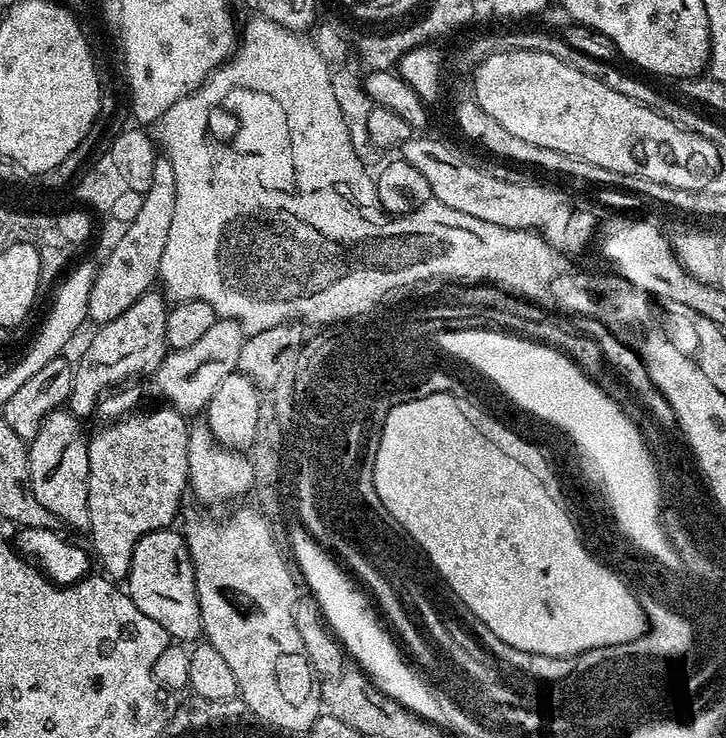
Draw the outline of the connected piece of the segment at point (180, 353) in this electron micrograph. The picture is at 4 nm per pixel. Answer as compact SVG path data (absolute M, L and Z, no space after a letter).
M217 318L214 326L210 326L210 330L206 330L206 334L202 334L202 338L194 342L194 346L169 351L154 373L156 388L164 399L161 401L181 414L203 413L210 398L214 398L214 390L222 386L222 378L237 371L239 351L242 350L245 339L246 333L242 331L239 323Z

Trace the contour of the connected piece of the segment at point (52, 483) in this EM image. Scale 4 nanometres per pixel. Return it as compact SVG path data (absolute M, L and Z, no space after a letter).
M67 410L52 412L38 434L28 444L32 492L56 516L61 525L87 529L90 522L88 505L88 436L80 429L81 421Z

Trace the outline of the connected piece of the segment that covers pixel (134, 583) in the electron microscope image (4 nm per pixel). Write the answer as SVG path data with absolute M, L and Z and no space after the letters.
M171 527L159 528L136 543L126 577L126 591L134 606L138 606L146 618L154 618L173 641L196 642L201 639L204 627L192 559L183 535L172 531Z

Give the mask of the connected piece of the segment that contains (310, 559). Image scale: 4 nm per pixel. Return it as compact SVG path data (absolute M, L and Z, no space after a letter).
M299 530L299 532L294 533L292 536L292 552L296 555L297 564L295 564L295 567L298 569L298 572L298 567L300 567L301 573L299 572L299 575L302 577L302 580L302 575L304 575L304 580L308 583L307 591L318 602L320 613L328 621L328 627L336 633L336 638L340 641L345 653L351 659L353 656L360 663L357 664L359 671L363 672L376 685L378 690L382 690L382 694L394 698L394 702L398 702L406 710L418 714L423 720L427 716L432 716L432 693L436 688L434 687L431 692L428 692L428 688L424 688L428 680L423 675L412 676L412 672L408 671L409 657L405 655L400 646L389 643L388 636L385 636L384 632L380 632L380 627L377 627L376 619L373 619L371 616L367 609L367 604L364 604L364 600L360 598L359 593L355 592L351 585L347 584L347 580L344 580L344 576L337 571L337 561L332 559L320 544L312 547L312 543L308 541L308 535L305 530Z

